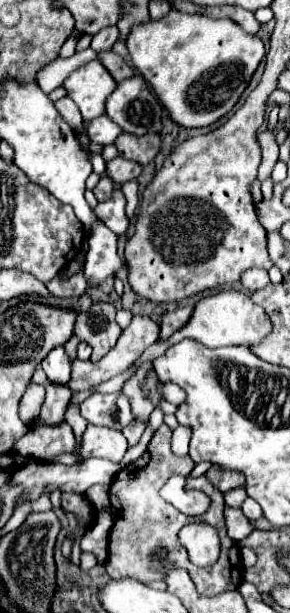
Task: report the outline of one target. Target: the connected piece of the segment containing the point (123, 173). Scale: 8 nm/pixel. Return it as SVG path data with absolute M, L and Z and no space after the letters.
M117 156L117 158L113 158L111 162L107 162L107 170L105 170L105 174L107 174L113 182L123 184L123 182L135 180L135 178L141 174L141 164Z

